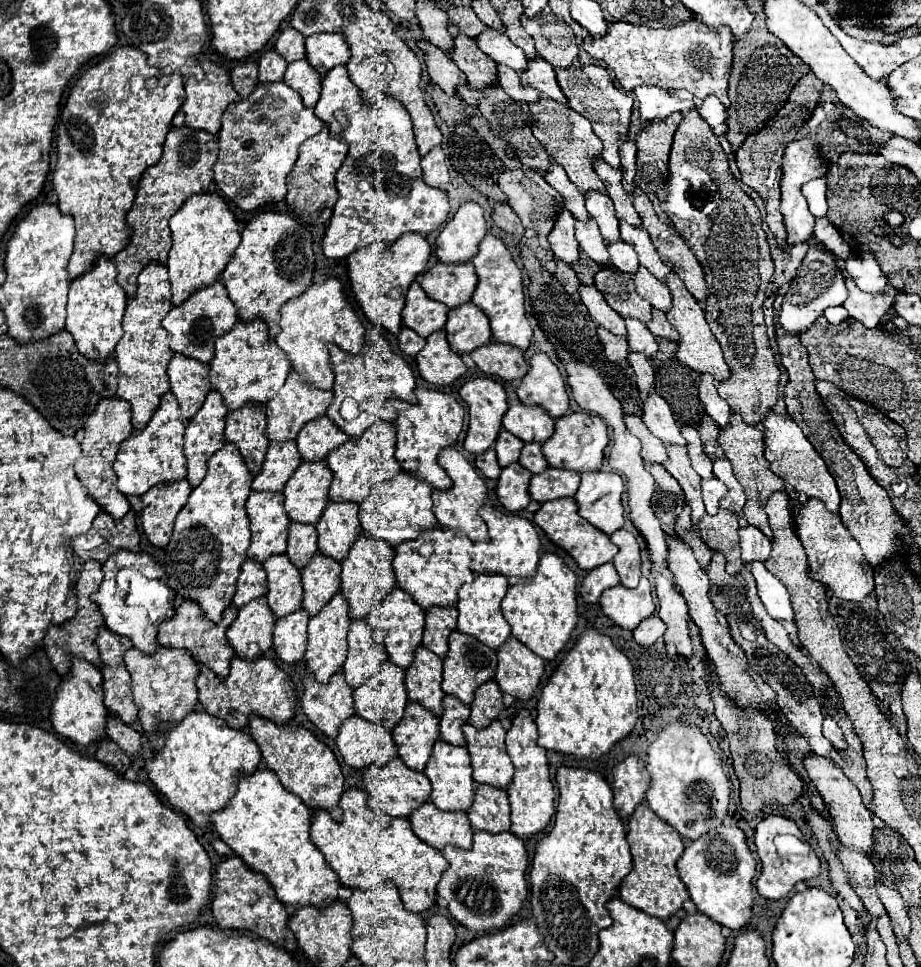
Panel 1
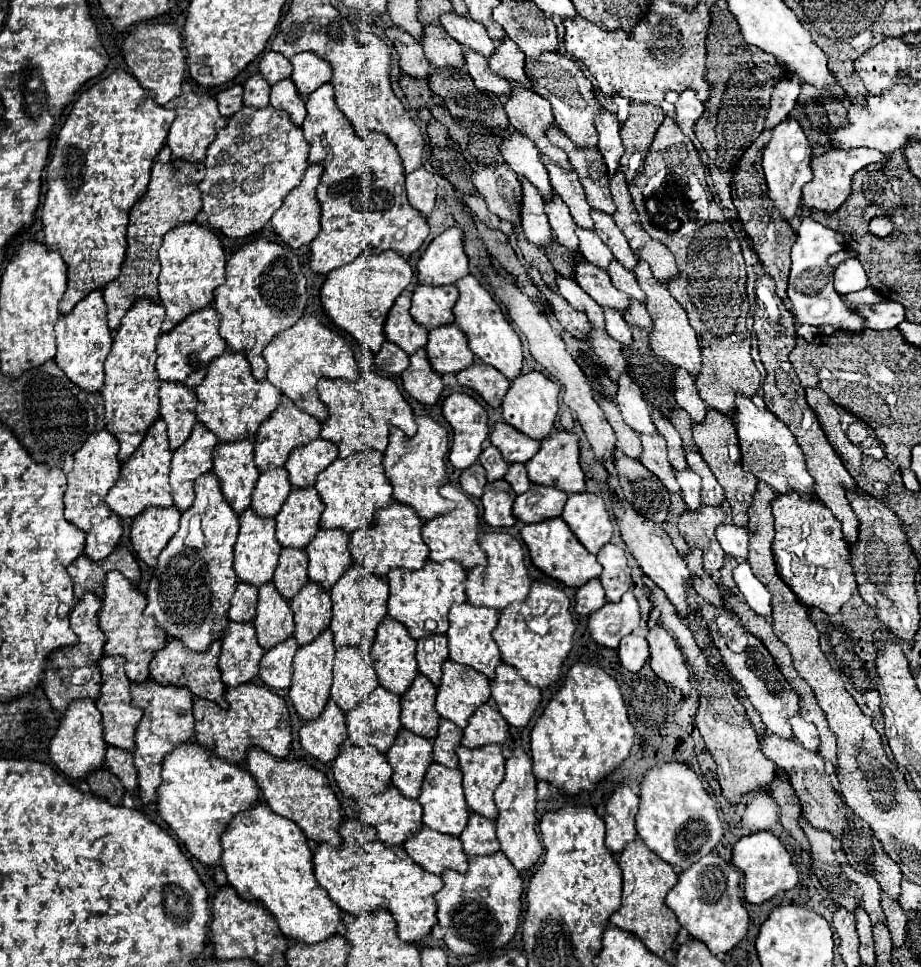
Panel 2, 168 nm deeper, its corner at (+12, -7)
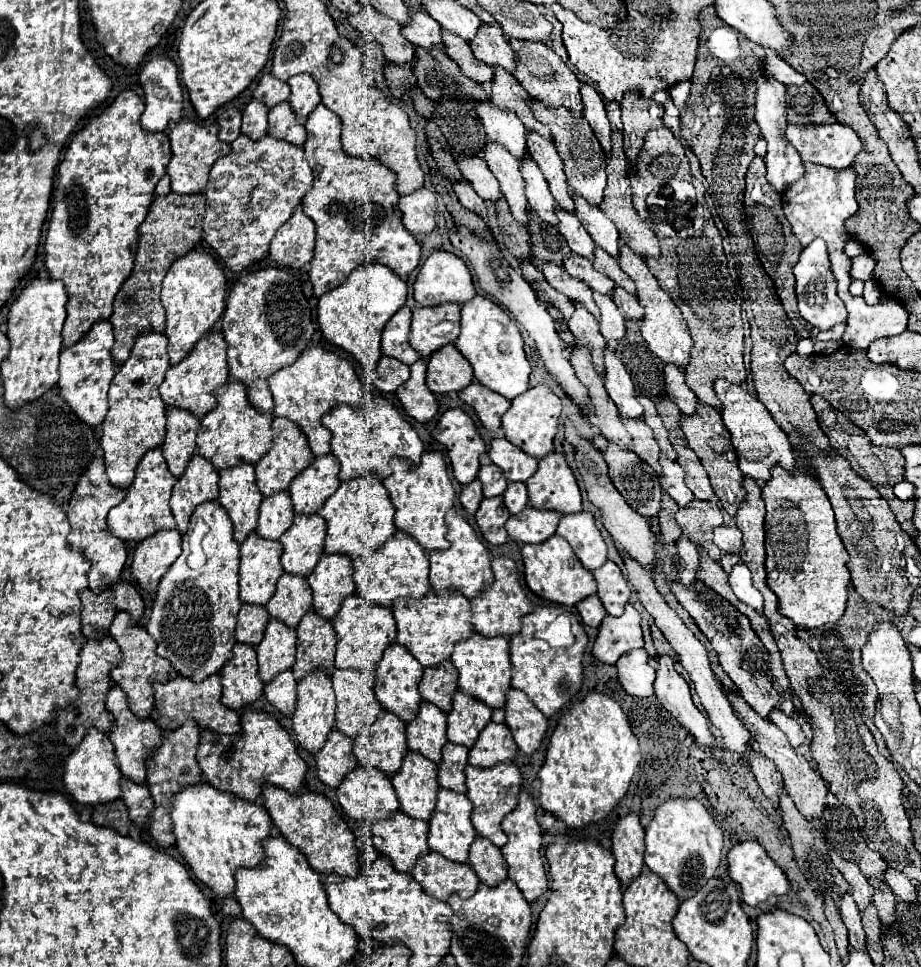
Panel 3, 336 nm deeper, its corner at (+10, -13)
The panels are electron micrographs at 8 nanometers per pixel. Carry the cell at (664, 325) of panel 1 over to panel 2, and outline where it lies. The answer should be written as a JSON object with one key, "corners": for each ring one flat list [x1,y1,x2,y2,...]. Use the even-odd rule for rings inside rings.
{"corners":[[630,299,630,309,626,309,624,319,628,321,628,325,638,325,644,329,650,329,650,325,652,325,652,319,650,319,646,307,634,299]]}

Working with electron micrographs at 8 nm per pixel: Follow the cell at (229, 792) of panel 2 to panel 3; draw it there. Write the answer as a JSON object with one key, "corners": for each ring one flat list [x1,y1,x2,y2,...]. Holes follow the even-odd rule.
{"corners":[[202,781,182,787,172,797,172,825,176,847,192,867,196,879,208,885,216,895,228,897,234,893,234,871,238,867,260,865,264,857,260,841,270,835,272,821,260,803,218,791]]}

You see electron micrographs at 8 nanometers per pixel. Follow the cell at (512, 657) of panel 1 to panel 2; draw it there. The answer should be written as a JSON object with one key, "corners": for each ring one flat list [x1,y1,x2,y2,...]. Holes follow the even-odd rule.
{"corners":[[506,663,498,665,496,679,490,687,500,715,514,727,526,727,540,705,540,691,526,683,520,673]]}

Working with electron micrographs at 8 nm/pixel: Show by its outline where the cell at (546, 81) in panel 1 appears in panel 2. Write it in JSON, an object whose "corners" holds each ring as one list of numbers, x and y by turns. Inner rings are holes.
{"corners":[[504,37,496,45,494,57,488,57,488,65,490,65,490,69,494,73,498,73,500,77,504,77,506,81,516,81,522,87,532,87,530,79,524,73,524,53,508,37]]}

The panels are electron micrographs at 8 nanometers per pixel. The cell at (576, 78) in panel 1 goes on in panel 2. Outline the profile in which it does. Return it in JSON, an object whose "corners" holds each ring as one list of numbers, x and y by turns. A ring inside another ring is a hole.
{"corners":[[550,51,550,53,542,53,542,57,536,57,536,59,526,57,524,65,526,65,526,75,532,81,532,89,538,95,542,95,544,99,550,101,556,125,578,147,596,145,598,143,598,133,596,133,596,127,594,127,594,117,600,113,602,105,596,101,592,83,582,73,578,63,560,55,560,53,556,53,556,51]]}

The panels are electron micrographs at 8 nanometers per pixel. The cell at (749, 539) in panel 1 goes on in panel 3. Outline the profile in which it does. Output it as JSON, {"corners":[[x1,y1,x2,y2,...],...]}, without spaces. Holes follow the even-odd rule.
{"corners":[[720,525,714,531,714,543,724,551,724,553,740,553,742,549,742,533,736,527]]}

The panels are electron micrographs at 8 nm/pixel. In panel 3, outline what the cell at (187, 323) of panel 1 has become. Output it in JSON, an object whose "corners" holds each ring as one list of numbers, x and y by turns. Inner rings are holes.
{"corners":[[208,331,194,349,176,365,170,365,166,371,166,379,160,385,160,395,166,405,176,405,180,409,188,409,202,417,212,409,216,397,212,395,220,385,228,381,228,363,226,363,226,343,220,331]]}

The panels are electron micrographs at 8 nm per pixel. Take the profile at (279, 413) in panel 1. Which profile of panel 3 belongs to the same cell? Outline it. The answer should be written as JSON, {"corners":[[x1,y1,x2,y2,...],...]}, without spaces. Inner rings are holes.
{"corners":[[276,417,274,423,272,423,272,433,274,433,274,439,272,439,272,447,266,451,266,455,254,465,256,469,256,483,258,483,258,489,262,491,262,495,272,495,276,491,282,491,282,489,288,489,290,481,296,477,298,471,302,471,304,467,308,467,308,463,312,463,314,459,314,453,306,441,306,435,302,433,302,429,286,419,286,417]]}

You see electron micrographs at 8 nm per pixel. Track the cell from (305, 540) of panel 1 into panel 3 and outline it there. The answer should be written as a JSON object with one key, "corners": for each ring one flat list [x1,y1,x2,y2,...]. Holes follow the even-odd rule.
{"corners":[[284,573,276,583,276,593,268,601,266,609,272,617,296,627,302,615,312,607,312,589,304,575]]}

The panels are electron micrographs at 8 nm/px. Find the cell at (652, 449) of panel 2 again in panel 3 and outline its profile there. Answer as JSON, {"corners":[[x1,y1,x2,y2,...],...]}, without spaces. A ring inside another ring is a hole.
{"corners":[[622,419,624,427,628,429,628,433,632,435,632,451,646,461,658,475,662,475,662,467,658,463,660,459,660,447,656,443,656,437,652,433,650,427,644,425,644,421,634,421,634,419]]}

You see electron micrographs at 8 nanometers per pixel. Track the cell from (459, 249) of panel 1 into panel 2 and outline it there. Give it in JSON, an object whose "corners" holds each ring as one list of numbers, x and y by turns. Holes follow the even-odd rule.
{"corners":[[452,227,438,235,422,253,418,265,420,285,454,285,468,273,462,231]]}

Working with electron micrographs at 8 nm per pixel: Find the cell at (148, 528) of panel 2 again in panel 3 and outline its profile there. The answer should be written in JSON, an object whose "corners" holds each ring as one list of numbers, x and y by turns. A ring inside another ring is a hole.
{"corners":[[164,529,138,543,132,561,132,575,150,595,156,593,164,571,168,571,170,563,180,555,180,541,182,535,178,529]]}

